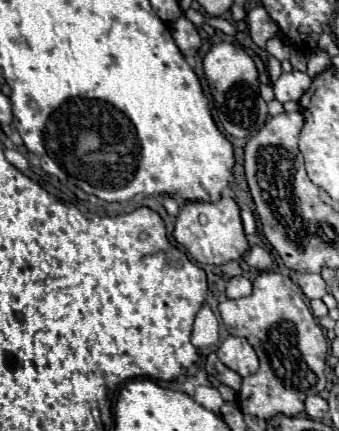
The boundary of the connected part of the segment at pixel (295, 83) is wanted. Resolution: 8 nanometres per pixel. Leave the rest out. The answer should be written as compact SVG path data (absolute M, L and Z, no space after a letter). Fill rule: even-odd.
M292 70L281 73L281 77L273 83L275 98L281 103L287 101L299 101L301 95L305 93L307 85L311 85L311 77L307 73ZM281 85L281 87L279 87ZM279 91L283 95L279 95Z

